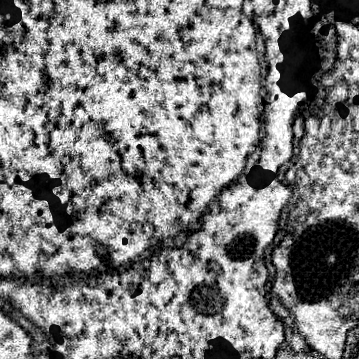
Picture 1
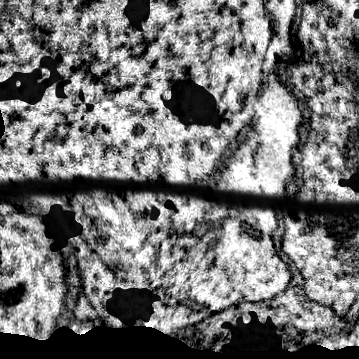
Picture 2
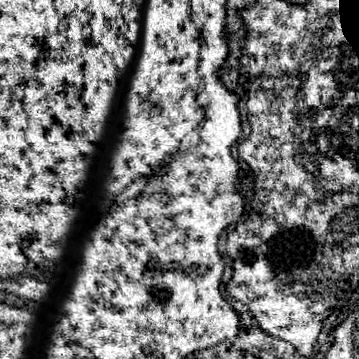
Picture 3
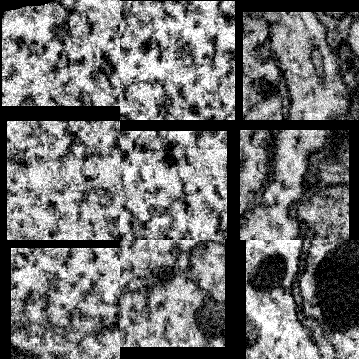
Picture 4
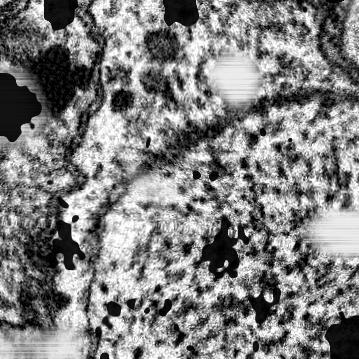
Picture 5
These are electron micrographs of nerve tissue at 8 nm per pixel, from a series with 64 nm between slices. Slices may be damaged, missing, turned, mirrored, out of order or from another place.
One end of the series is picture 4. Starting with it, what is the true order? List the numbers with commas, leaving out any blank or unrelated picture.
4, 1, 5, 3, 2

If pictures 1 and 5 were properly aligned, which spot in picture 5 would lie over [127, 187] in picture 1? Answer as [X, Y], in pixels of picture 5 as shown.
[242, 178]

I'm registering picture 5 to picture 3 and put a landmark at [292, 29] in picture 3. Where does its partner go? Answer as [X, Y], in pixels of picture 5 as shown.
[4, 302]

